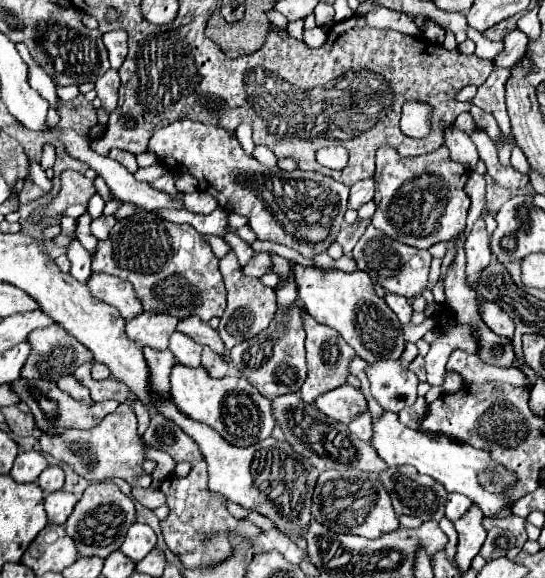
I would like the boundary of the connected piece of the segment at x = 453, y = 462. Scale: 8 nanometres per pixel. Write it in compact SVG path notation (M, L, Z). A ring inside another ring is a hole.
M382 412L382 416L376 422L372 422L372 438L370 440L372 440L374 450L388 464L388 467L404 466L404 464L414 466L420 474L426 474L426 476L438 480L448 492L458 492L458 494L468 496L474 504L480 506L480 510L486 516L496 514L498 510L512 506L512 502L508 500L508 496L484 492L482 486L478 484L478 474L484 472L484 470L490 470L492 474L502 476L506 484L510 484L514 480L514 476L504 466L498 466L498 464L494 464L490 460L490 454L486 450L472 448L468 444L450 440L446 436L424 434L420 430L410 430L410 428L406 428L406 426L400 424L400 420L398 420L398 416L394 412ZM412 454L416 458L412 458Z

